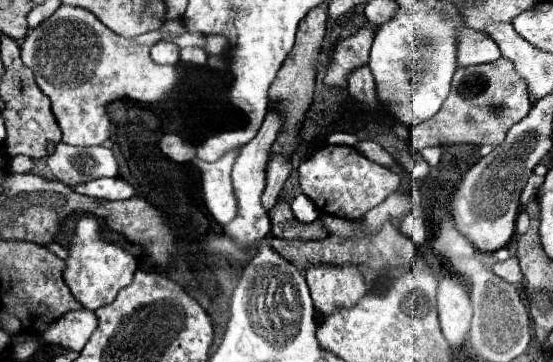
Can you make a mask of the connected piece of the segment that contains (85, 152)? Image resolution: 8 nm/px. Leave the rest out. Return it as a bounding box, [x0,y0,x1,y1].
[46,143,118,185]

